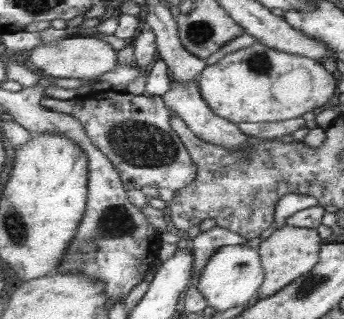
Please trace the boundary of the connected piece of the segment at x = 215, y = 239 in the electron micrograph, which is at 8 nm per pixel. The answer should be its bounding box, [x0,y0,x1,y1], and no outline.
[192,226,246,287]

